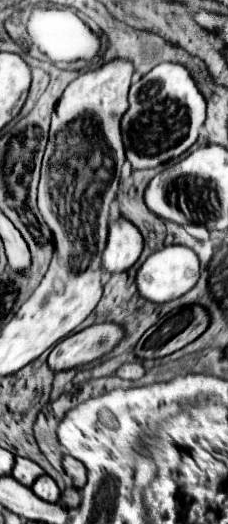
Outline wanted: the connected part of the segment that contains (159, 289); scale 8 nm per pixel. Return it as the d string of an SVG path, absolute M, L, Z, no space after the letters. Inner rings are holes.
M165 245L163 249L151 253L147 261L139 267L135 285L143 299L151 303L167 303L171 299L187 293L199 279L199 257L185 245Z

